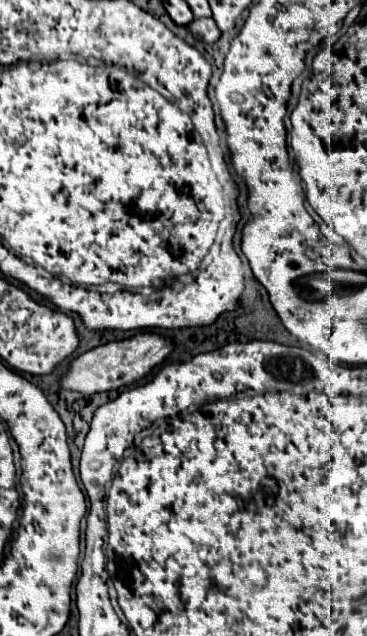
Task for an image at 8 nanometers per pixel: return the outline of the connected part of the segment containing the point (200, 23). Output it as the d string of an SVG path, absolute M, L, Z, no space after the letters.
M194 19L190 23L190 31L196 39L202 39L206 43L216 43L220 39L220 29L214 19Z

